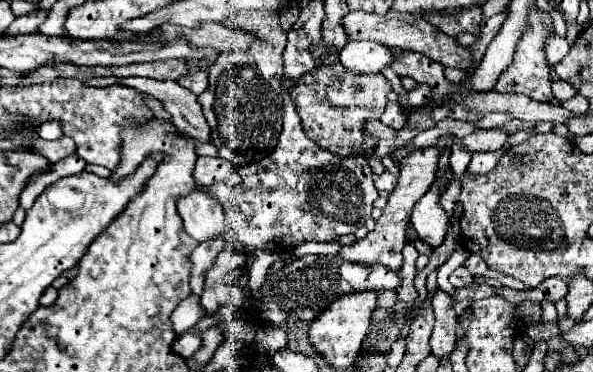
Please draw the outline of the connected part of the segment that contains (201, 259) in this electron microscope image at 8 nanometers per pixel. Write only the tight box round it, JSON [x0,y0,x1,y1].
[190,237,226,295]

